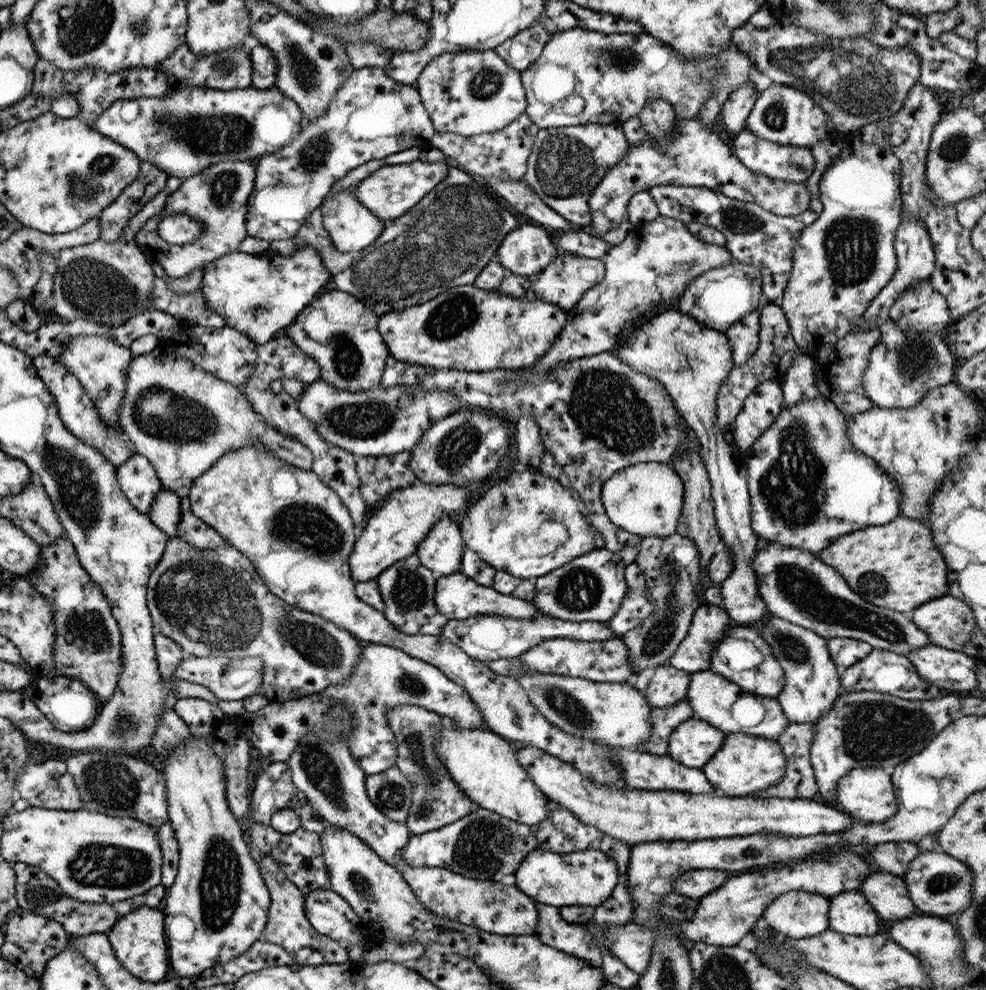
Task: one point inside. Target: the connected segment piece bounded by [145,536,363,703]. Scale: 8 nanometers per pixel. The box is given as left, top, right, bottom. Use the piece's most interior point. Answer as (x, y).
(210, 602)

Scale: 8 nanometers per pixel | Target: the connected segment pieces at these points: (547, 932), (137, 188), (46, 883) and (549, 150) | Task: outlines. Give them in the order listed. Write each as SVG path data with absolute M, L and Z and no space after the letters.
M532 900L537 916L537 925L533 935L540 944L559 949L564 953L571 953L589 964L599 967L602 956L597 939L589 933L583 924L569 924L561 919L558 908Z
M141 162L135 179L113 199L111 204L107 205L107 207L100 212L99 227L101 227L101 230L99 230L99 239L103 239L103 241L115 241L115 239L123 233L123 227L133 220L135 213L137 213L154 194L163 190L167 178L168 176L165 172L155 167L155 165L149 162Z
M15 863L12 868L15 872L17 908L21 908L30 914L45 916L49 920L57 921L68 932L69 936L109 932L119 918L109 904L81 903L71 899L61 891L61 887L39 868L22 863Z
M585 123L538 129L522 179L535 191L543 204L567 222L591 226L589 195L607 169L619 162L627 147L622 128L616 124Z

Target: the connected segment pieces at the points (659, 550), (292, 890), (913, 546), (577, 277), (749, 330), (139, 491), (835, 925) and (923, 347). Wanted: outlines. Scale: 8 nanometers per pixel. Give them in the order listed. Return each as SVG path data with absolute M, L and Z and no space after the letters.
M675 532L666 537L642 537L634 560L649 591L653 612L643 619L635 629L620 636L627 647L627 659L631 667L639 672L644 668L655 668L666 664L677 646L686 638L693 612L704 602L695 593L697 584L705 583L699 566L698 552L693 541Z
M266 855L259 863L259 874L267 887L270 895L270 906L267 920L263 928L263 940L279 945L298 965L318 966L321 964L341 964L348 959L345 946L339 942L319 934L311 925L304 914L304 896L299 889L291 884L285 874L276 868L272 860Z
M898 514L883 526L863 528L837 537L820 550L817 557L835 569L857 596L863 596L863 600L908 615L920 604L948 594L945 562L933 548L931 538L931 530L923 521Z
M560 253L553 261L547 264L547 267L535 275L517 275L507 272L497 290L503 295L517 297L517 299L543 300L569 312L577 304L581 295L587 289L595 286L603 278L603 275L604 264L600 258L585 258Z
M761 296L759 304L753 312L727 328L725 335L731 343L733 368L740 368L753 355L759 342L759 308L765 304L777 303L769 297Z
M134 453L123 464L116 467L116 479L123 497L137 510L146 514L161 488L161 483L151 463Z
M855 890L829 897L829 929L851 936L873 936L879 932L881 920L864 897Z
M888 318L879 327L879 341L869 353L861 376L859 393L877 407L911 408L933 388L954 382L957 363L958 360L949 350L948 341L943 339L941 332L917 338L915 334L903 331L893 319Z

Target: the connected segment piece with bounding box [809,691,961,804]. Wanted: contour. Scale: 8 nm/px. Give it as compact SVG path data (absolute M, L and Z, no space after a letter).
M873 691L841 692L829 711L811 722L813 741L809 758L817 792L829 804L834 804L835 785L847 771L865 767L890 771L896 764L917 754L953 720L960 698L960 695L946 695L931 700L908 701Z

